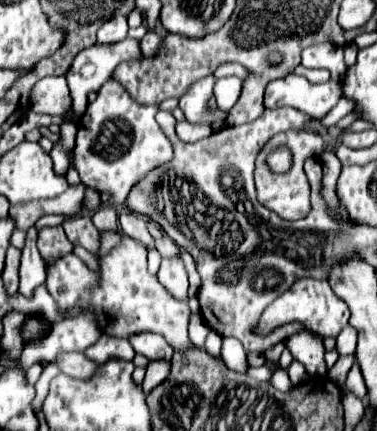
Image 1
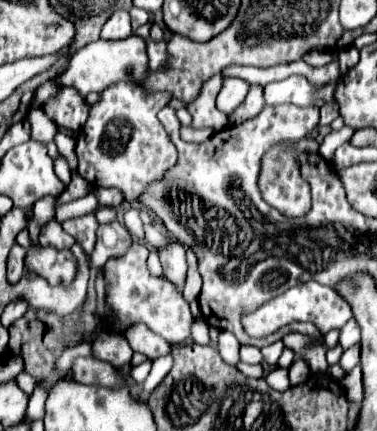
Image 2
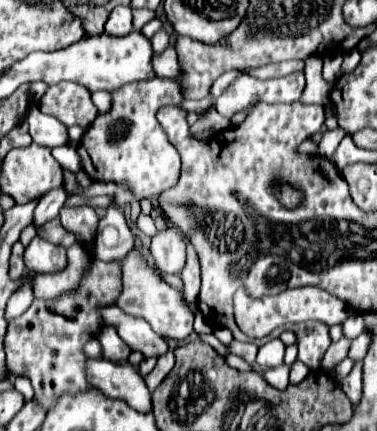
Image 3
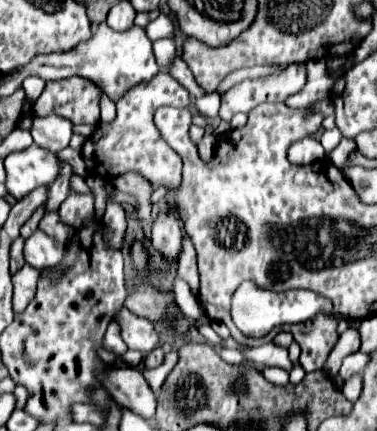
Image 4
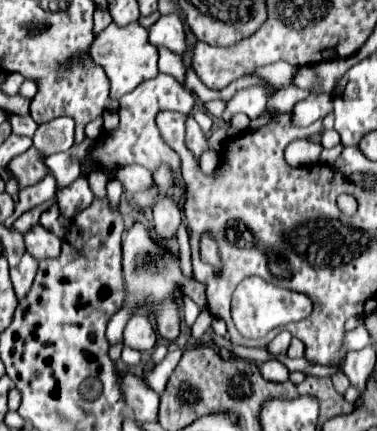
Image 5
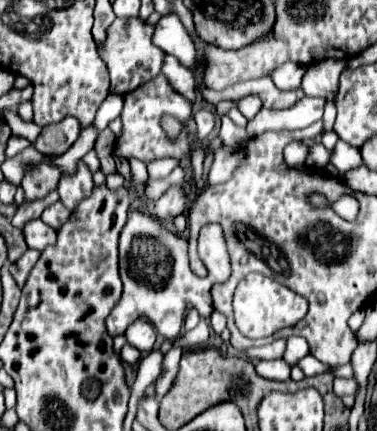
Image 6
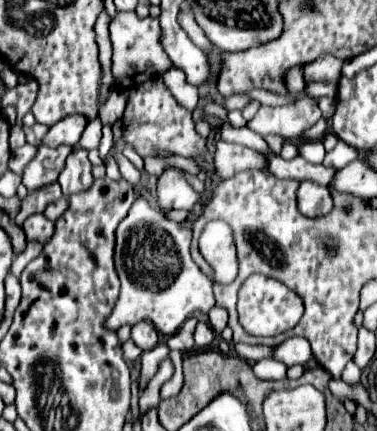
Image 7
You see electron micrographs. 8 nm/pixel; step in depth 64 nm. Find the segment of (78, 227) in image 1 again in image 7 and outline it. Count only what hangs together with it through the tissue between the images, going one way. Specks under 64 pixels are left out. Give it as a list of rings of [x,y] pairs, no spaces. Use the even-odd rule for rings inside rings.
[[[76,150],[68,156],[66,166],[58,178],[64,196],[72,196],[76,192],[84,192],[84,188],[92,186],[92,164],[88,160],[86,150]]]

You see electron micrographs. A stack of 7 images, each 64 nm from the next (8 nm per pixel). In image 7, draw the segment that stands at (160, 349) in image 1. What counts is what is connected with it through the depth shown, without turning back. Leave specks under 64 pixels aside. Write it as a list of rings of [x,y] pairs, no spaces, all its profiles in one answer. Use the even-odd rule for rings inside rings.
[[[142,320],[142,322],[138,322],[138,324],[132,326],[132,340],[134,340],[134,344],[136,344],[138,348],[142,348],[142,350],[152,350],[152,348],[158,344],[160,336],[158,336],[158,330],[154,328],[152,322]]]

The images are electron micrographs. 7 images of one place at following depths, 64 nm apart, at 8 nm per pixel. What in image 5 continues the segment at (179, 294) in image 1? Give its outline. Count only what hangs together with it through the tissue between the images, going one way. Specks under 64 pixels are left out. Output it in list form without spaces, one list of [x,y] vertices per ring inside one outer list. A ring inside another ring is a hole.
[[[164,196],[158,198],[154,206],[154,234],[156,238],[166,246],[166,242],[176,238],[178,226],[182,224],[182,212],[176,204],[176,200]]]

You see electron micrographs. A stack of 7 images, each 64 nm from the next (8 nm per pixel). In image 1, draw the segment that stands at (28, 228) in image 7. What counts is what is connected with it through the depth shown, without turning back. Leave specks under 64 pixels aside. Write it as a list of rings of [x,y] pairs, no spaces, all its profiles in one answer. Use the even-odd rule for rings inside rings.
[[[126,234],[118,246],[98,258],[98,270],[88,268],[70,252],[48,270],[46,288],[52,294],[62,320],[72,320],[84,312],[90,312],[100,330],[108,336],[130,338],[136,332],[154,332],[164,336],[176,352],[196,348],[188,338],[188,302],[172,298],[158,278],[146,270],[146,252],[146,246]]]

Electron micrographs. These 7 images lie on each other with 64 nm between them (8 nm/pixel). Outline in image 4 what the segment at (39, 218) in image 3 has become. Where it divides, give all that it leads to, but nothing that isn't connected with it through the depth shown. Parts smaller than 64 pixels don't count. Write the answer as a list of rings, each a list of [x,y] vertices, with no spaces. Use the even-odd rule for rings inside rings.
[[[62,164],[62,170],[60,170],[60,176],[56,178],[56,182],[50,184],[48,188],[48,200],[44,202],[44,212],[56,212],[60,208],[60,204],[68,198],[68,192],[70,192],[70,186],[68,186],[68,180],[72,176],[72,168]]]

